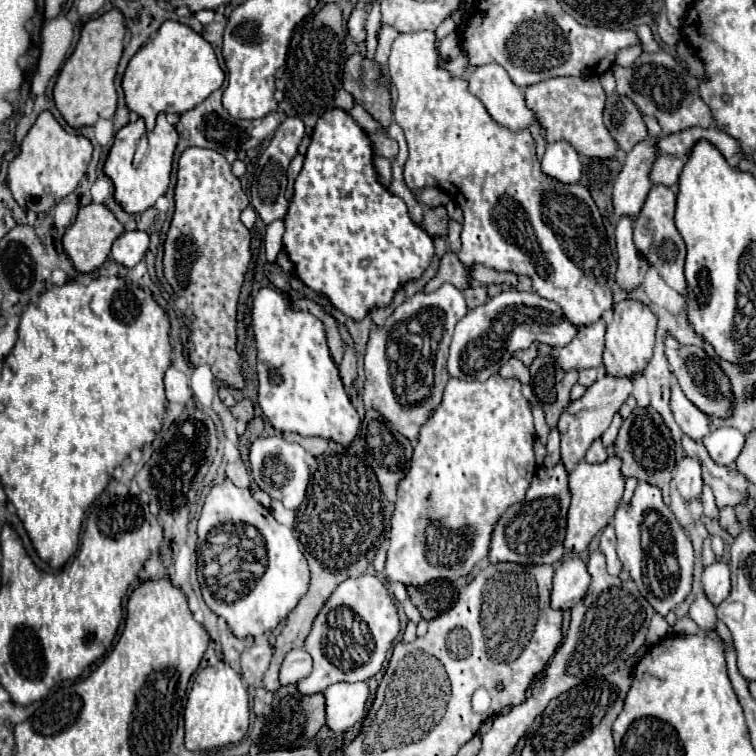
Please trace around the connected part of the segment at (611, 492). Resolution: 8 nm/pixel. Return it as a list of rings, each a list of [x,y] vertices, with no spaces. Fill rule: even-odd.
[[[616,454],[608,456],[606,462],[600,464],[588,464],[582,460],[574,472],[570,472],[570,492],[572,492],[572,504],[568,510],[568,532],[564,546],[568,552],[580,554],[588,548],[590,540],[612,522],[614,510],[622,500],[624,494],[624,474],[622,474],[622,462]]]

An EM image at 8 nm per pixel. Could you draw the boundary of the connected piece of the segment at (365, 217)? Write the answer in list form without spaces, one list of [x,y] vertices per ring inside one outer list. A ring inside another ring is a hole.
[[[340,108],[328,110],[316,122],[312,142],[304,158],[304,168],[294,184],[294,196],[290,200],[284,224],[286,232],[282,246],[294,264],[294,274],[310,290],[326,296],[336,310],[354,322],[364,320],[364,316],[374,308],[388,306],[396,290],[406,282],[420,278],[434,258],[432,236],[412,222],[404,200],[394,196],[378,182],[368,134],[348,112]],[[364,258],[368,260],[366,268],[360,266]]]

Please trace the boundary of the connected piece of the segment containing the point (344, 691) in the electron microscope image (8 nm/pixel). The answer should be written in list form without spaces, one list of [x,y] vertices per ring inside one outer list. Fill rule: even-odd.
[[[338,682],[324,690],[324,696],[326,724],[332,732],[342,734],[364,718],[370,690],[366,682]]]

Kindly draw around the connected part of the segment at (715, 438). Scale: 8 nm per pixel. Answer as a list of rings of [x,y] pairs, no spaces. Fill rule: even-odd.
[[[716,428],[704,438],[704,446],[712,460],[722,466],[732,466],[744,448],[744,434],[736,428]]]

